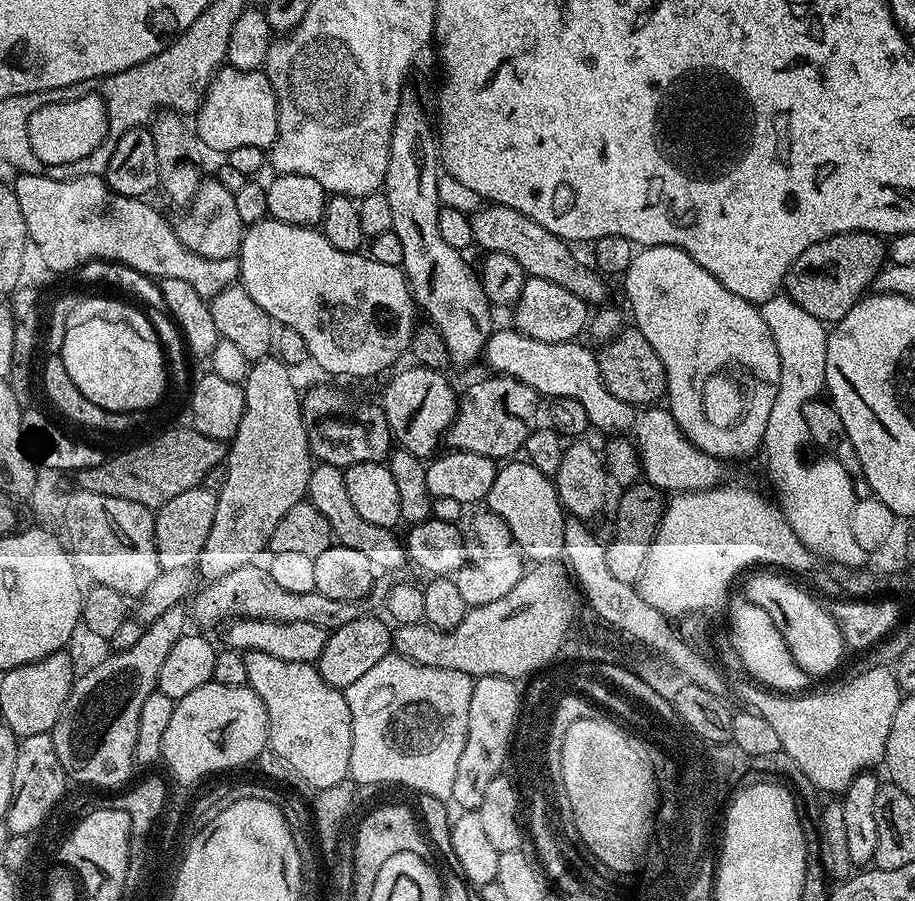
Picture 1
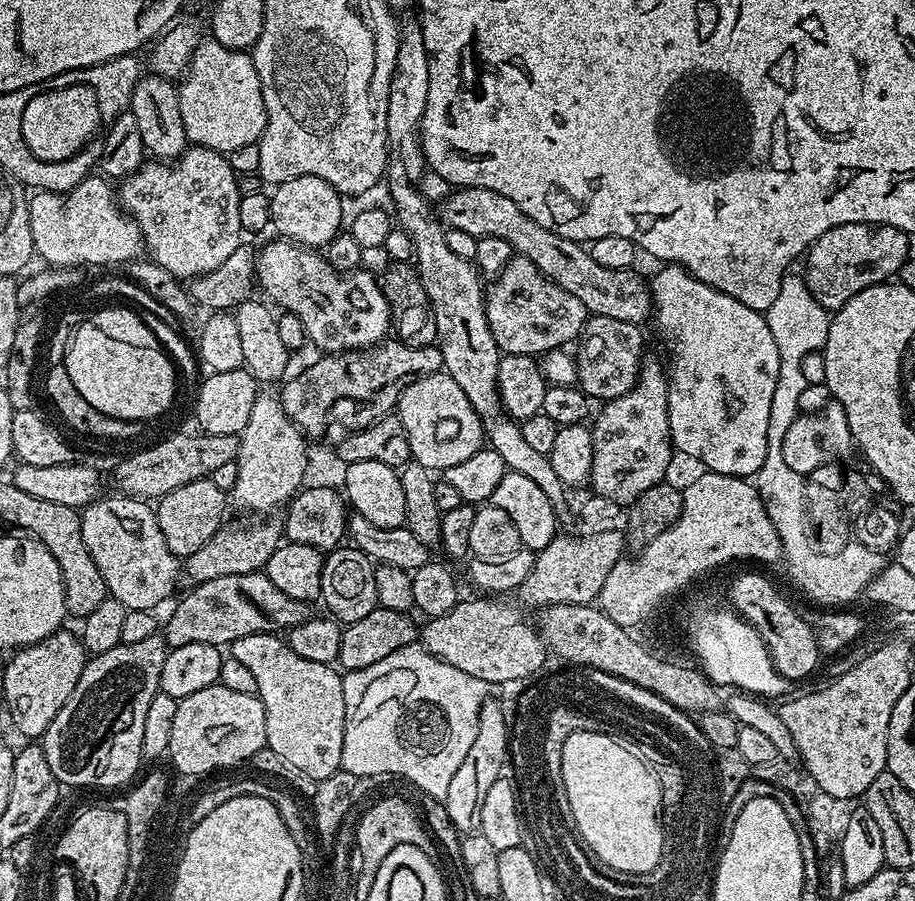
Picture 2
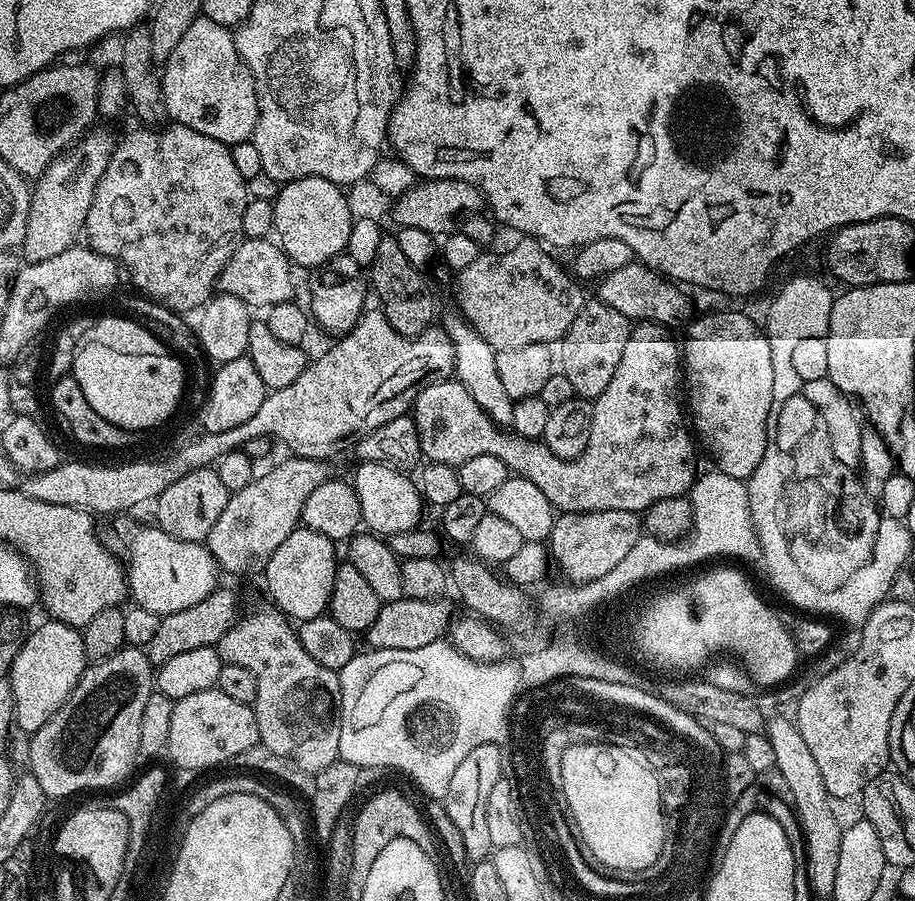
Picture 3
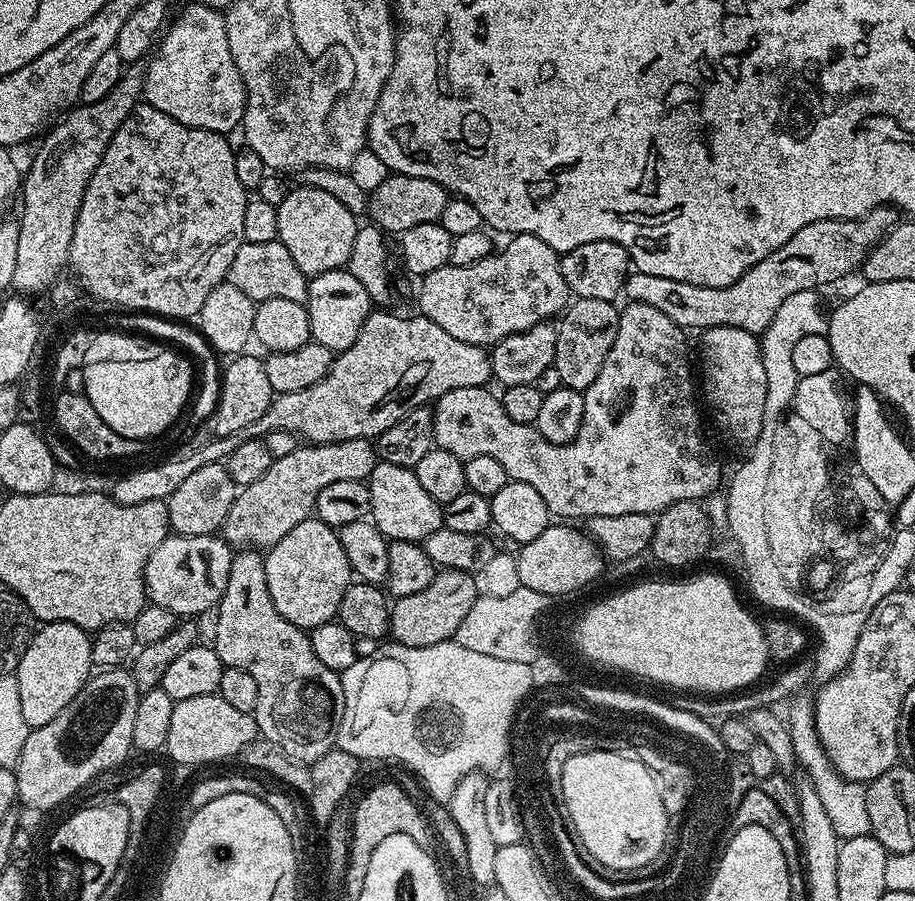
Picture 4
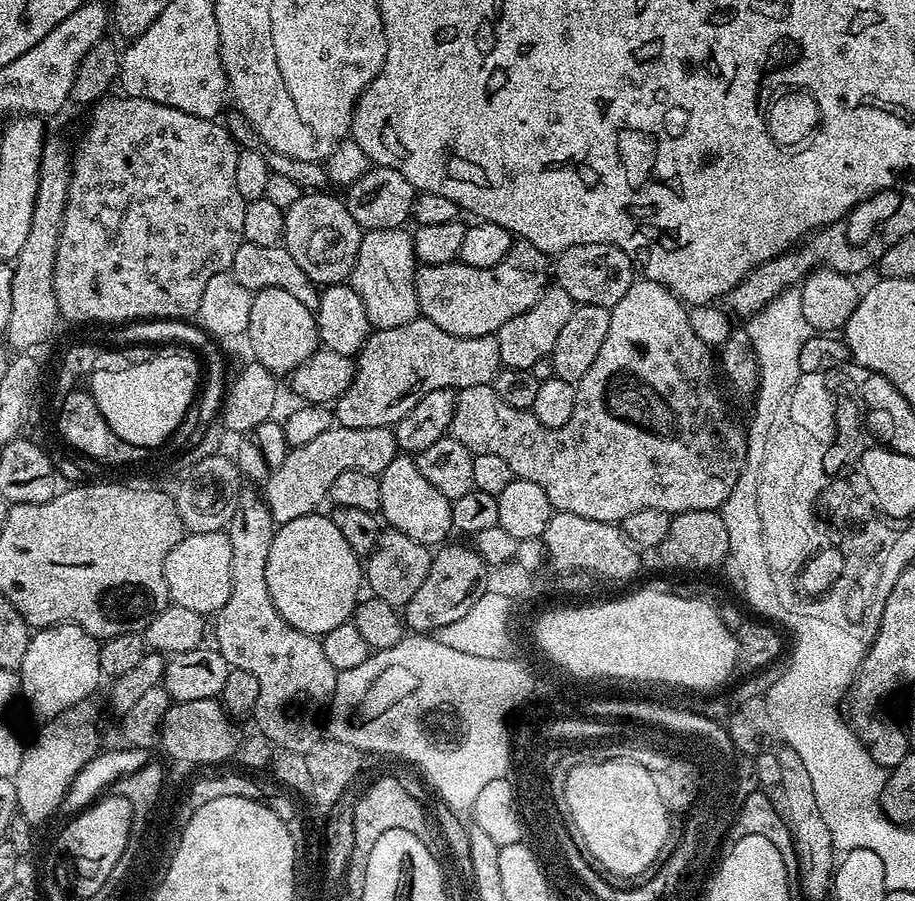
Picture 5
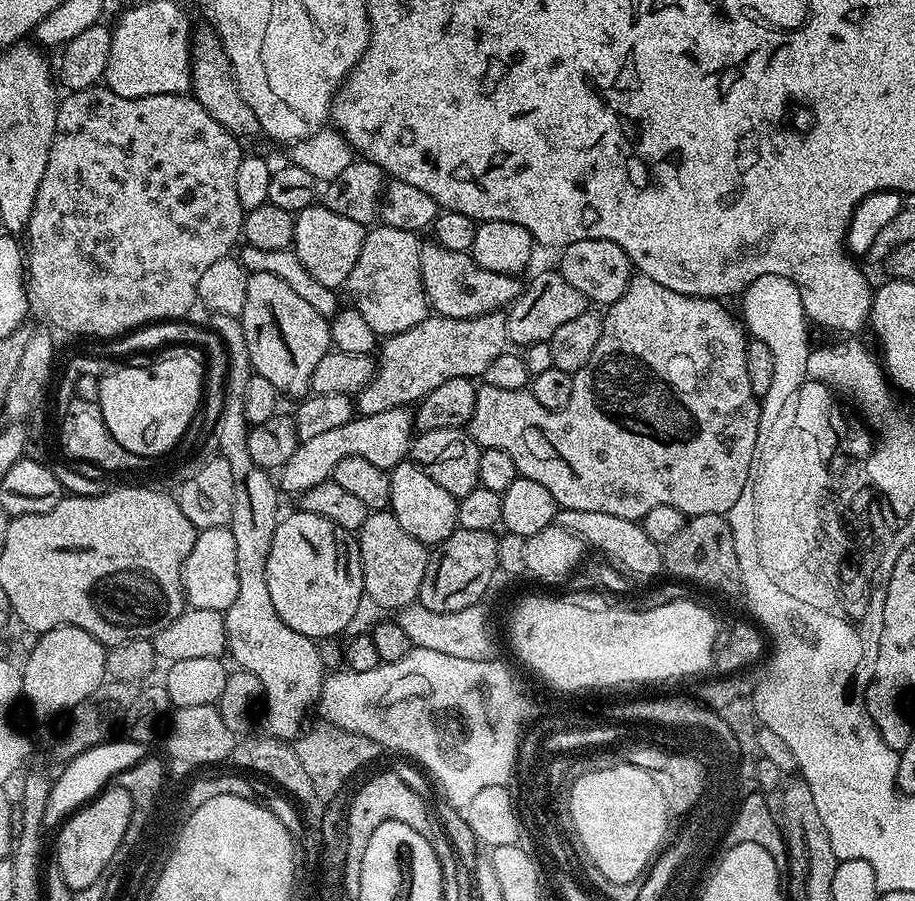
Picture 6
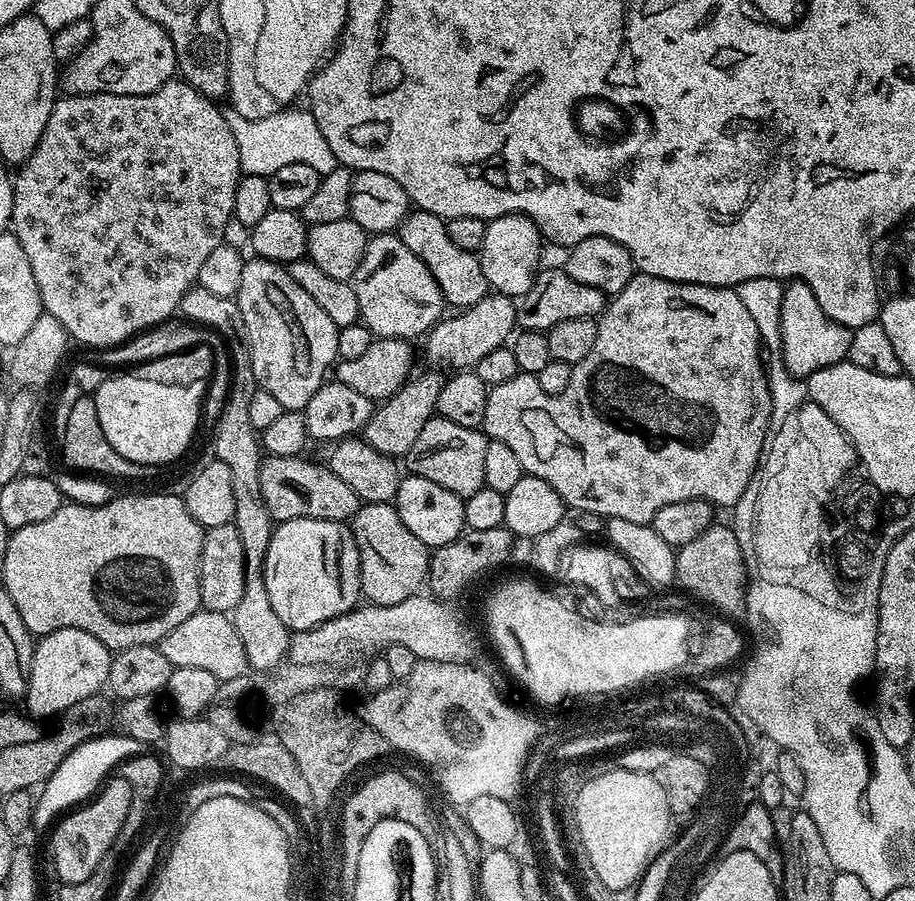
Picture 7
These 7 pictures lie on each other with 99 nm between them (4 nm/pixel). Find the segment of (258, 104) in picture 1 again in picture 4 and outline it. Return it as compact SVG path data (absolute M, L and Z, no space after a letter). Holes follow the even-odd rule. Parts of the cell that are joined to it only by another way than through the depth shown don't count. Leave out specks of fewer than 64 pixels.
M192 2L174 20L167 25L158 51L148 60L143 99L154 110L162 110L182 122L182 126L221 134L229 134L235 128L237 131L244 123L248 95L242 74L234 66L234 54L230 54L224 16L215 8Z

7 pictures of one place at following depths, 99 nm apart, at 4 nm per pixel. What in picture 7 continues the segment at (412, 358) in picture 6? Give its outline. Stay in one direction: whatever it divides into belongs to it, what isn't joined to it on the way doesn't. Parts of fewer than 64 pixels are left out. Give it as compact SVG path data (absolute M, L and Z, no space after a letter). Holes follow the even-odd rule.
M492 292L482 298L474 306L457 311L456 316L449 315L432 327L423 341L424 352L428 355L429 365L444 366L449 364L452 370L472 370L490 350L503 348L509 343L510 337L517 331L516 310L518 304L511 296L500 292Z

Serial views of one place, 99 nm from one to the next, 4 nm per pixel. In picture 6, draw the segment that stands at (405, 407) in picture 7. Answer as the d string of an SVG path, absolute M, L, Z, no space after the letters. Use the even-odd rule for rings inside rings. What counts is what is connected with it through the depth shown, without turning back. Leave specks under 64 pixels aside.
M408 408L382 410L382 414L369 416L357 415L346 426L337 426L334 430L325 430L315 438L302 440L290 462L286 462L278 472L278 488L281 493L299 494L314 486L325 483L331 477L334 466L342 462L342 458L357 456L366 458L366 462L374 462L374 466L391 470L398 467L412 451L414 439L414 416Z

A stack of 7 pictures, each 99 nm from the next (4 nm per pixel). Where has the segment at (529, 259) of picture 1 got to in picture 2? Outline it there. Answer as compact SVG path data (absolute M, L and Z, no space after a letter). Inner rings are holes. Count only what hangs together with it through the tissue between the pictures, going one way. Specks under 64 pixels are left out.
M457 187L439 208L438 220L444 228L466 230L466 234L493 236L510 242L515 255L530 258L530 262L534 262L534 266L538 266L538 270L542 270L550 282L562 286L562 290L570 290L570 294L574 294L574 298L586 306L589 314L618 318L618 322L638 325L643 325L644 319L653 315L652 289L645 277L643 280L632 268L609 270L607 266L594 262L583 243L562 238L562 234L554 234L554 230L546 230L546 226L538 226L538 222L522 214L522 210L518 210L510 198L485 188Z

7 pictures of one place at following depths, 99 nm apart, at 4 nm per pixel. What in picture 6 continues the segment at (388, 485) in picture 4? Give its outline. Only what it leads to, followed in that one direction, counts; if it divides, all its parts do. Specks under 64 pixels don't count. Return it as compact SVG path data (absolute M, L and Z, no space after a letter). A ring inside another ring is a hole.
M405 458L398 467L390 472L390 511L402 530L425 546L441 544L458 526L456 522L457 497L452 496L447 490L442 490L434 478L428 477L422 469L413 464L411 459Z

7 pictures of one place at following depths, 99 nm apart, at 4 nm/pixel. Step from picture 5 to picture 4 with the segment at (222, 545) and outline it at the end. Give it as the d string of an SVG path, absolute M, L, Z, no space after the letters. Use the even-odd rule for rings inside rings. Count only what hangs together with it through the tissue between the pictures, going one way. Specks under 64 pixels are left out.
M170 534L150 554L144 571L144 585L151 603L170 610L178 618L196 618L203 612L211 613L219 605L222 594L226 590L226 578L230 578L230 566L234 552L227 540L219 535L211 536L178 536Z

